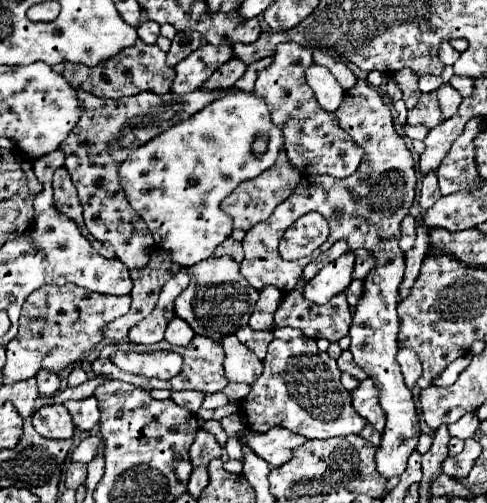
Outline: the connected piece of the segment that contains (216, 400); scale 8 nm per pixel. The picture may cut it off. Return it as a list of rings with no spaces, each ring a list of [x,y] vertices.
[[[212,393],[212,395],[206,395],[202,407],[204,409],[218,409],[218,407],[222,407],[226,403],[228,403],[228,397],[224,393]]]

